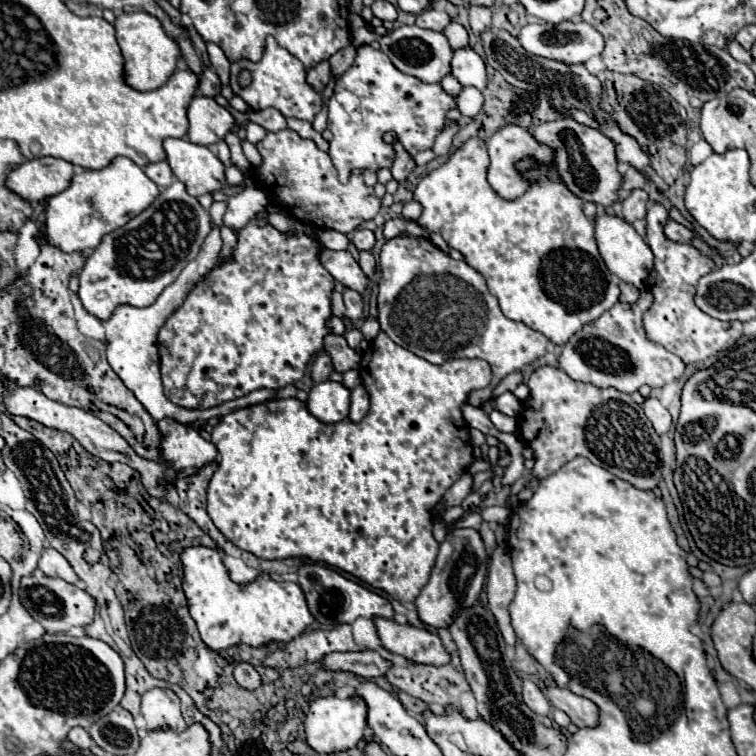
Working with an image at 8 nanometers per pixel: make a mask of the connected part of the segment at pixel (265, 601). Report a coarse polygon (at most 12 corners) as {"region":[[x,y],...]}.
{"region":[[186,548],[182,586],[212,650],[290,642],[314,622],[296,582],[240,586]]}

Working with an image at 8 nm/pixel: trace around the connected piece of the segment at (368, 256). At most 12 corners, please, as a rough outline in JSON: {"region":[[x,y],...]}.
{"region":[[360,252],[358,264],[370,280],[376,276],[372,252]]}

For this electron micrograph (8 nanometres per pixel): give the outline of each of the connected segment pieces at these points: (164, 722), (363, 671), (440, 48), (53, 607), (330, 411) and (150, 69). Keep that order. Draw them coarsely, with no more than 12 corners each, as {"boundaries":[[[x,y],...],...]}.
{"boundaries":[[[170,688],[142,696],[146,730],[182,724],[180,700]],[[376,650],[334,652],[326,670],[384,676],[392,662]],[[418,26],[376,36],[404,74],[426,84],[450,74],[446,36]],[[40,572],[22,578],[24,608],[50,634],[84,628],[96,602]],[[318,382],[308,410],[334,424],[348,416],[350,390],[342,382]],[[122,12],[116,40],[126,80],[160,88],[176,70],[178,44],[148,12]]]}

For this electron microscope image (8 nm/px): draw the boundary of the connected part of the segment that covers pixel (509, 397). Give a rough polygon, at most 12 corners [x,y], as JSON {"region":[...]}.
{"region":[[512,392],[496,398],[496,408],[516,418],[522,412],[522,402]]}

